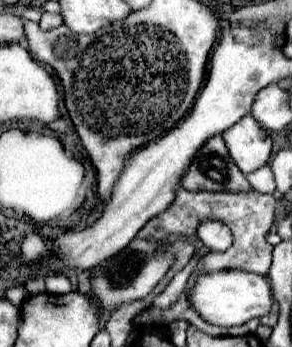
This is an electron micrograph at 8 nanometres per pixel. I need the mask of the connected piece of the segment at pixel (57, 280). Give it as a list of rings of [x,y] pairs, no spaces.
[[[51,273],[45,277],[45,285],[47,285],[47,291],[49,293],[55,293],[55,295],[61,295],[61,293],[69,293],[71,291],[71,283],[67,277],[63,277],[61,273]]]

